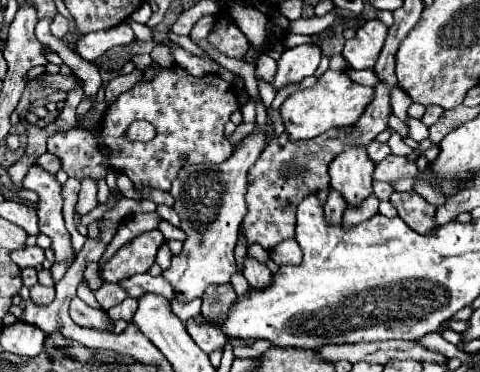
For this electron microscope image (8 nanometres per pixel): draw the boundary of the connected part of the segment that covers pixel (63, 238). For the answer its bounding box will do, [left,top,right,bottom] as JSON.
[24,163,74,261]

